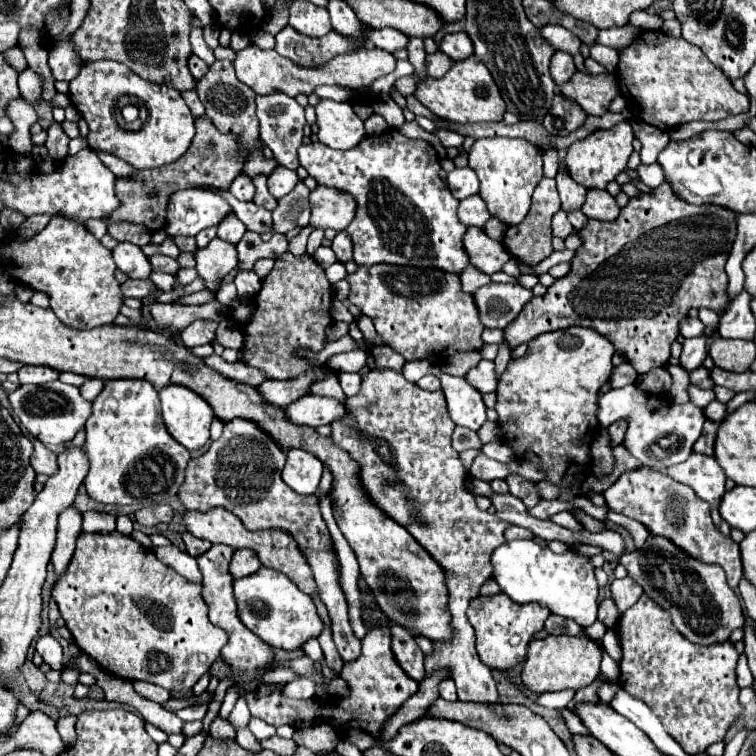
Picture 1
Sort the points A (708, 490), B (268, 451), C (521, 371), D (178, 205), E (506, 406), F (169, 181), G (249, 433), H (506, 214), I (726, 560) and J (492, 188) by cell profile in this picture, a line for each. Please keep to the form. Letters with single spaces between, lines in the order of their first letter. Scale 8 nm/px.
A
B G
C E
D
F
H J
I

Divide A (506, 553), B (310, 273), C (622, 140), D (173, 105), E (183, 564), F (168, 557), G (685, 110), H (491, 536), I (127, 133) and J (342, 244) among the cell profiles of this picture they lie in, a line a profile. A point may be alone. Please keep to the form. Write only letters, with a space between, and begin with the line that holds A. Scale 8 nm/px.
A
B
C
D I
E F
G
H
J

